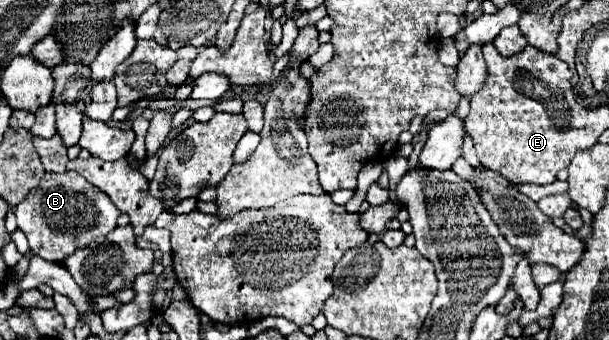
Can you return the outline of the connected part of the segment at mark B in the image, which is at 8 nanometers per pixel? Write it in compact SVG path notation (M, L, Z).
M78 172L44 174L40 186L30 190L26 200L16 206L18 228L26 234L30 250L48 262L62 262L66 254L112 232L118 216L120 210L112 200Z

